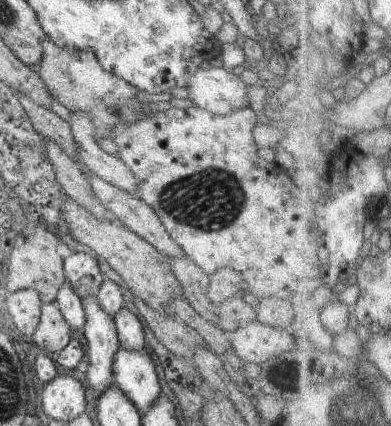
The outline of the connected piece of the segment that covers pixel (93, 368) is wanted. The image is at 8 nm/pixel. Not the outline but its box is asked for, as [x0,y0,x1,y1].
[81,296,120,393]

